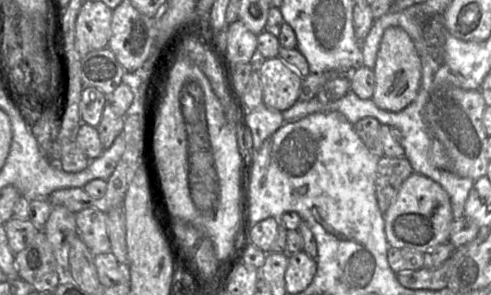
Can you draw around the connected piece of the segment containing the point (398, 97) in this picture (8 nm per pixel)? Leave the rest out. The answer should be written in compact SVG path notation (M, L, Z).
M392 26L384 31L373 72L375 89L372 100L380 109L400 112L417 97L422 76L421 60L413 41L404 29Z

